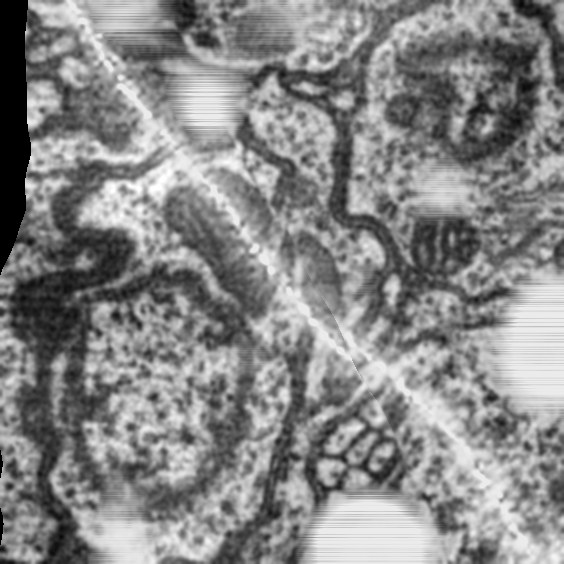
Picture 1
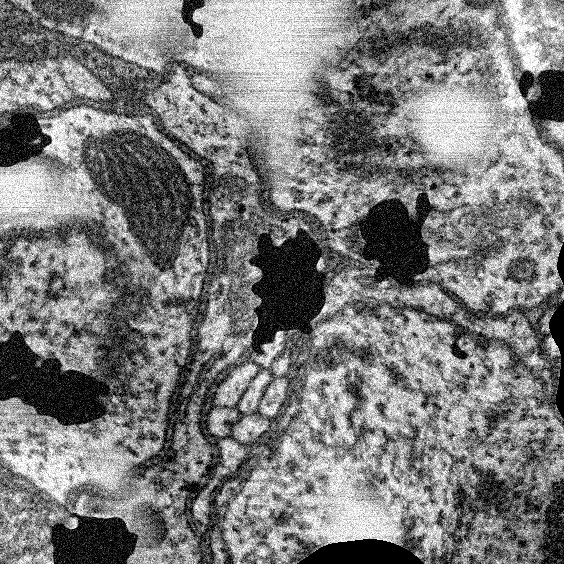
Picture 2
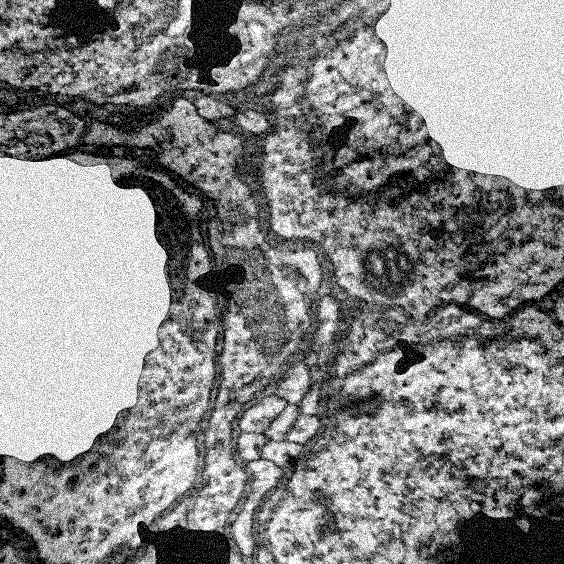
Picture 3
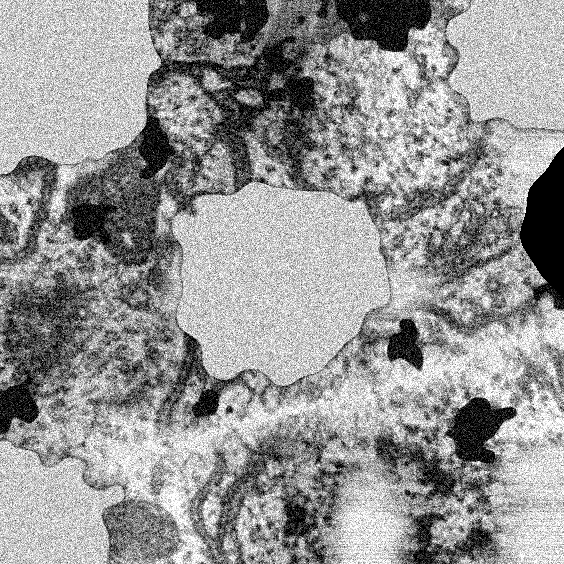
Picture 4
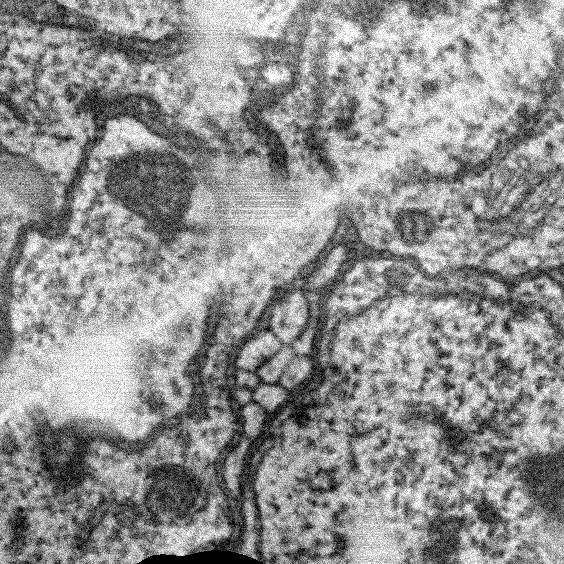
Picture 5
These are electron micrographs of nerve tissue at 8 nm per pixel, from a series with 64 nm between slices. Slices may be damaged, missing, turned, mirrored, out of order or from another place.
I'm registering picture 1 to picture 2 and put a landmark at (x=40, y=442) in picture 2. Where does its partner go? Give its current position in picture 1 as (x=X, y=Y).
(x=134, y=508)

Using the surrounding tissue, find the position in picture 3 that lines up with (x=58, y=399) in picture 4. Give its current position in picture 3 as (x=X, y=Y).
(x=99, y=453)

